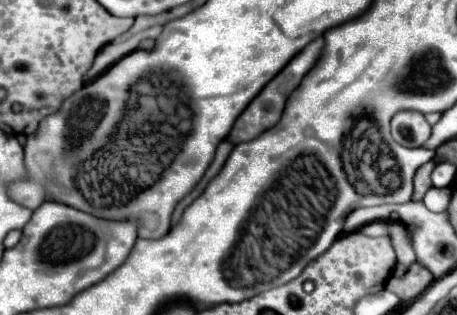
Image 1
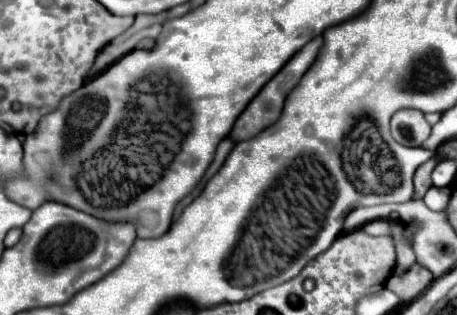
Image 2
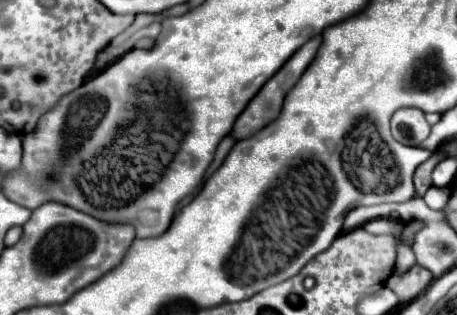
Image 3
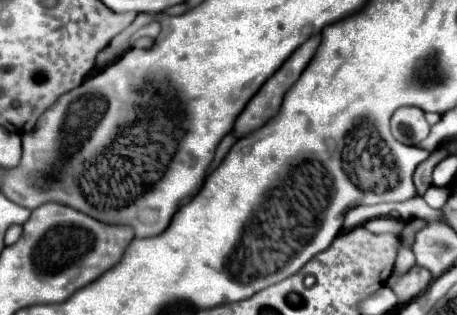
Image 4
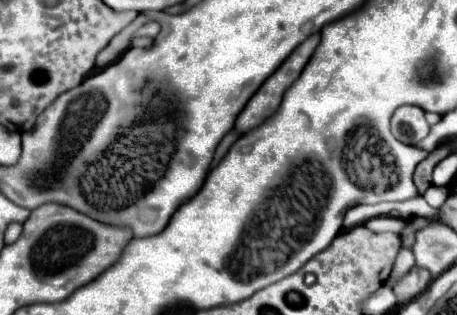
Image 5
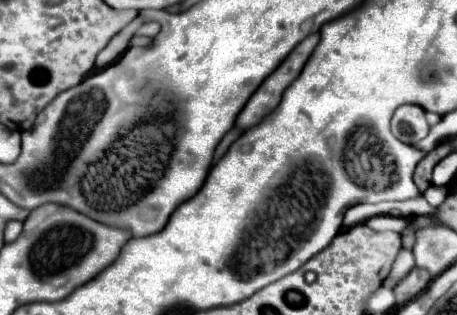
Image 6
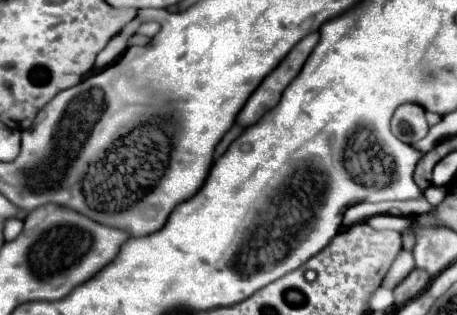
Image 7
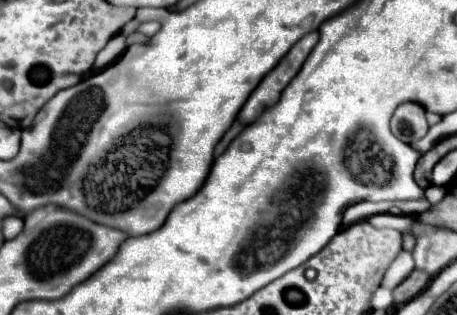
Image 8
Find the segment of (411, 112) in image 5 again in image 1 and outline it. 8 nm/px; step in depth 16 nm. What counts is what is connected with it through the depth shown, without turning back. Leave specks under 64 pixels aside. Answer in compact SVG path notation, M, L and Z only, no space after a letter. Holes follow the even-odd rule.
M398 112L392 118L392 138L406 148L424 146L430 138L430 124L420 112Z

